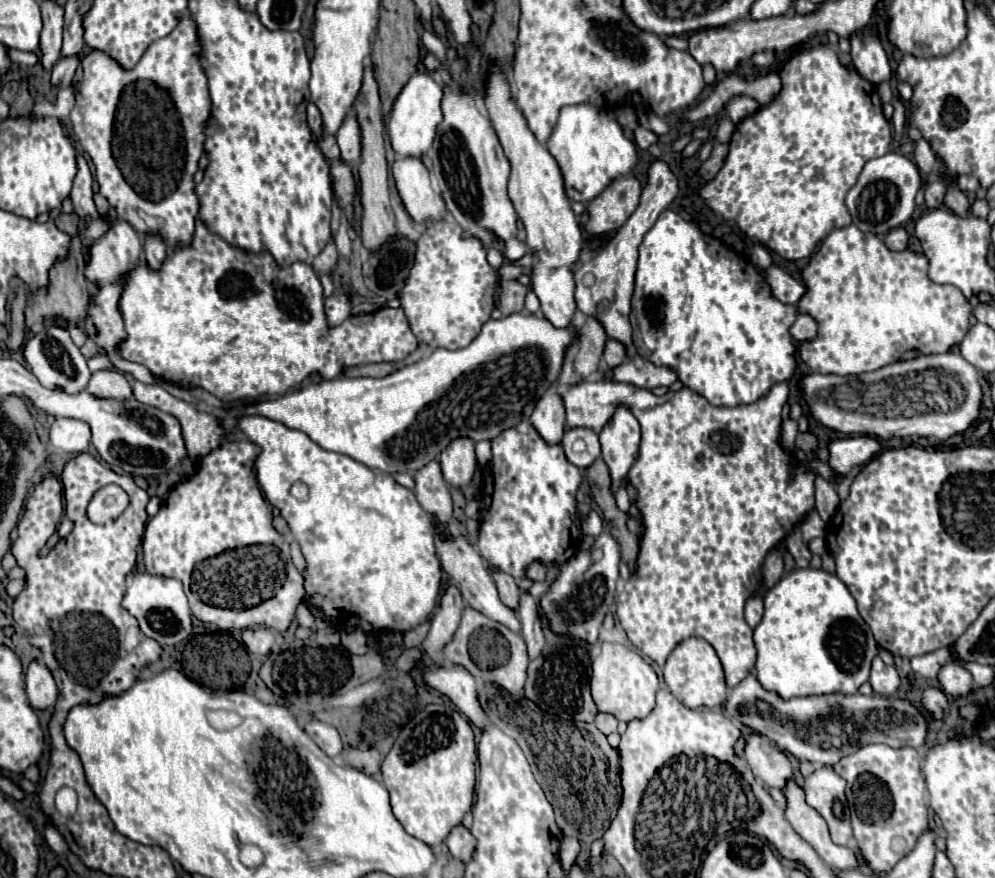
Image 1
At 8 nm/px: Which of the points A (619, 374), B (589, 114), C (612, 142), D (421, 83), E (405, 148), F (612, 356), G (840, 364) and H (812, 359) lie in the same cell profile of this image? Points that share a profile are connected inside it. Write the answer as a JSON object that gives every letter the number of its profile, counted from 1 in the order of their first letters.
{"A":1,"B":2,"C":2,"D":3,"E":3,"F":4,"G":5,"H":5}

